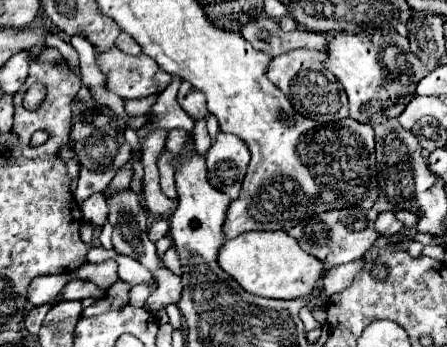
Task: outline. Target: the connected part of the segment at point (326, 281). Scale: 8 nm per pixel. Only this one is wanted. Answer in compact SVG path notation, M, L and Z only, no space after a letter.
M354 260L350 264L340 264L334 268L328 268L324 278L322 278L322 292L326 296L332 296L344 288L350 286L350 282L354 280L354 276L360 272L362 260Z

